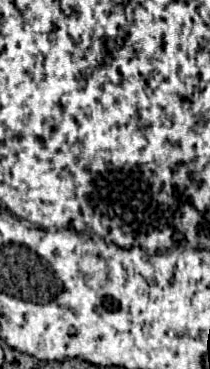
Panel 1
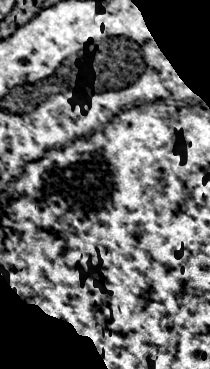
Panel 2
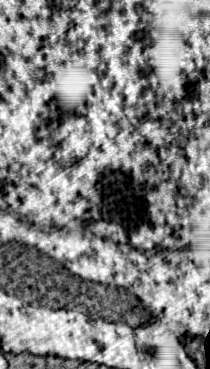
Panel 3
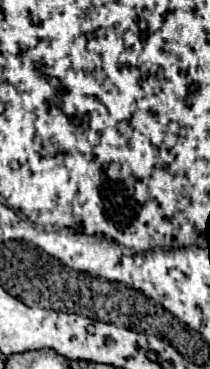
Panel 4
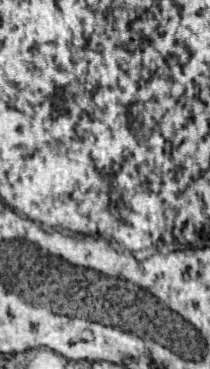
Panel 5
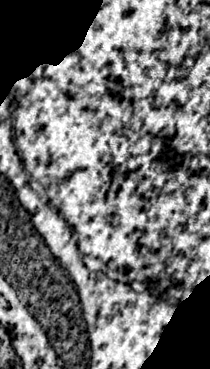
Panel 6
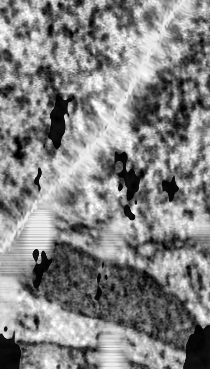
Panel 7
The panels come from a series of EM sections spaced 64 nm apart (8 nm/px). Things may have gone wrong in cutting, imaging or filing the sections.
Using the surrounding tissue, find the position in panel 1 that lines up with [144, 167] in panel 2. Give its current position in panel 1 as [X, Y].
[64, 172]

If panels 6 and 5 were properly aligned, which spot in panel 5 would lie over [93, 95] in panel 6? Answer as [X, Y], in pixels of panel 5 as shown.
[42, 120]

